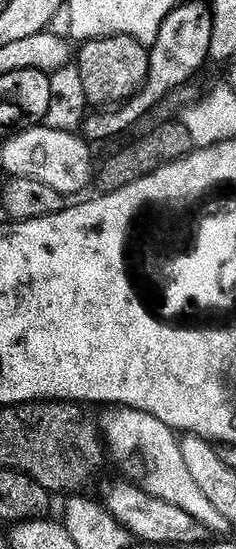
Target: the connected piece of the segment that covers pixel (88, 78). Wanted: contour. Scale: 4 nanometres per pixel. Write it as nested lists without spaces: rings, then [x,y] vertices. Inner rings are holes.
[[[116,34],[112,38],[94,38],[79,47],[78,67],[81,72],[87,105],[92,108],[111,108],[127,102],[144,87],[148,76],[149,47],[137,38]]]

